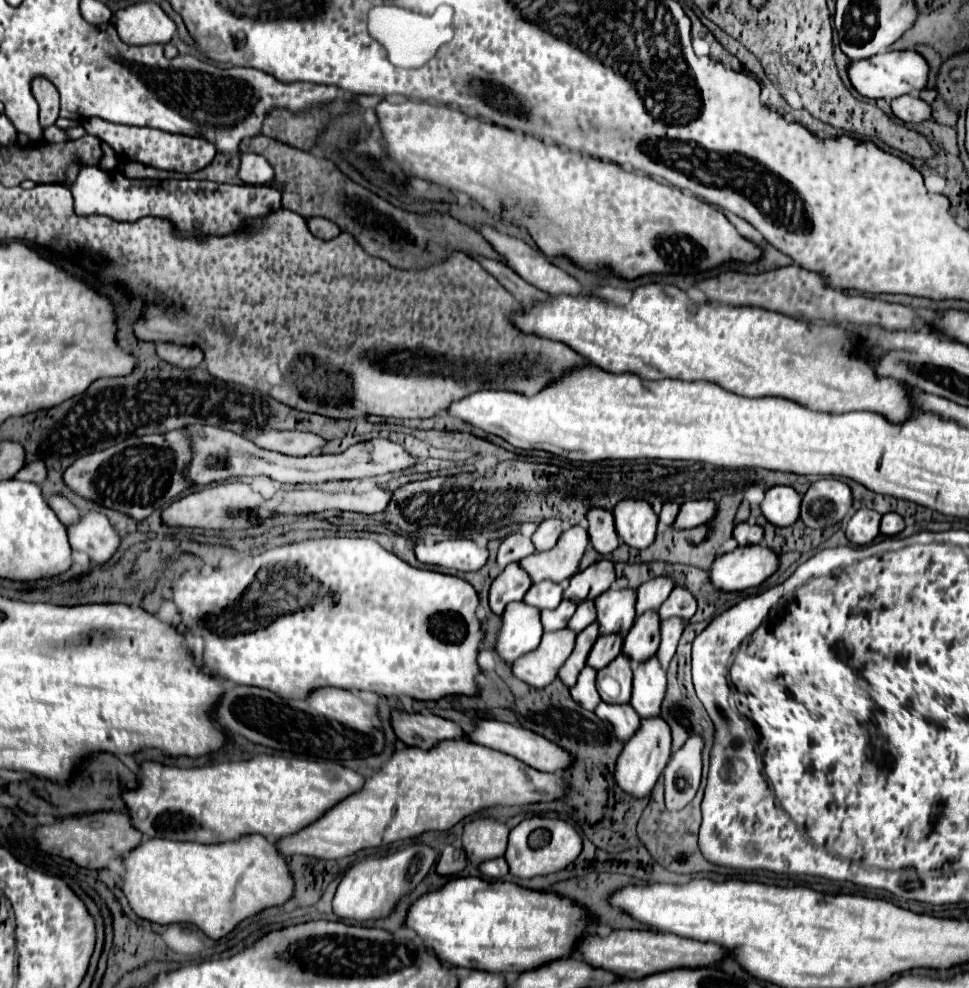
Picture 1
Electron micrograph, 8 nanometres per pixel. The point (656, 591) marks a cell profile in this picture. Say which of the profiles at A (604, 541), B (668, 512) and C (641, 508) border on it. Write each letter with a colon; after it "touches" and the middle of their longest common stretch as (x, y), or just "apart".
A: apart
B: apart
C: apart

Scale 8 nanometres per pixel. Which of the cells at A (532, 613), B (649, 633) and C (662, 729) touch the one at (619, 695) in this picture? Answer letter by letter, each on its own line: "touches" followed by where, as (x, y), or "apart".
A: apart
B: touches (627, 658)
C: apart

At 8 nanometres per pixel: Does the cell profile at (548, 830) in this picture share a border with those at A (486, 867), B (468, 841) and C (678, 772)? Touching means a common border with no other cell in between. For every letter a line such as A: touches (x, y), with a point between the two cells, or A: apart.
A: touches (507, 863)
B: touches (506, 842)
C: apart

